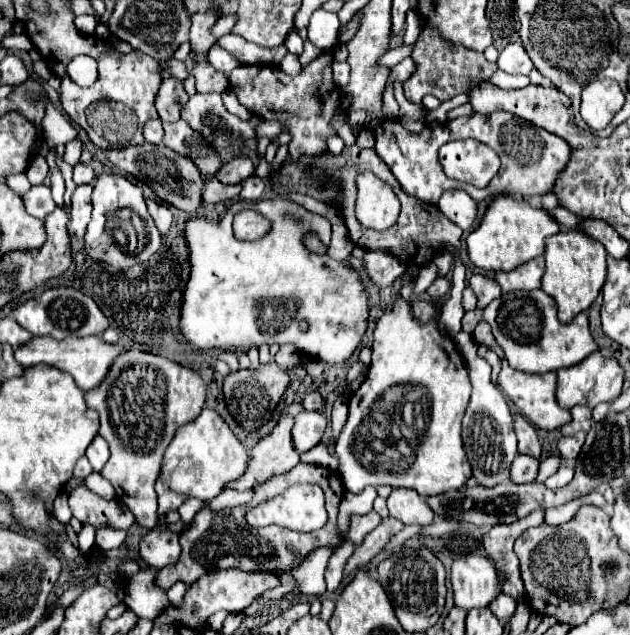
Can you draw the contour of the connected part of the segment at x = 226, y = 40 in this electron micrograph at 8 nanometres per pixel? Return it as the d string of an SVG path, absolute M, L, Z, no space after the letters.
M227 33L223 35L219 41L217 41L223 49L227 49L237 61L243 61L243 63L273 63L279 65L279 61L283 59L283 55L287 53L287 47L283 45L281 49L261 49L261 47L255 47L253 43L247 43L243 41L239 35L233 35L233 33Z

